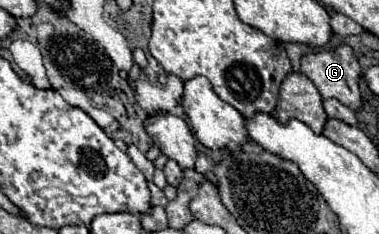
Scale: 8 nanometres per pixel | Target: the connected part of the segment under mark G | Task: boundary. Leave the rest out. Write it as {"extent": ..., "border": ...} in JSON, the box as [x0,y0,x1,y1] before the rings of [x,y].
{"extent":[301,44,361,110],"border":[[[341,44],[337,48],[331,50],[321,50],[321,52],[313,52],[301,58],[301,72],[311,78],[311,82],[317,86],[319,94],[323,98],[337,98],[339,102],[343,102],[345,106],[359,110],[361,108],[361,92],[359,92],[359,78],[361,78],[361,66],[357,62],[357,56],[353,52],[351,46]]]}

